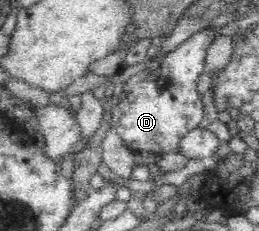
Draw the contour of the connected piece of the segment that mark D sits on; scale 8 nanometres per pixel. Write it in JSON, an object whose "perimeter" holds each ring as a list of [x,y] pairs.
{"perimeter":[[[208,26],[201,29],[160,58],[159,68],[156,71],[151,72],[144,68],[125,83],[124,90],[120,95],[120,103],[113,109],[112,128],[131,151],[149,152],[157,155],[177,153],[180,141],[192,129],[200,127],[200,123],[204,121],[204,103],[202,103],[203,95],[198,92],[198,80],[205,69],[207,49],[213,41],[216,41],[217,37],[220,37],[220,35],[216,35],[218,35],[218,29],[214,27]]]}

